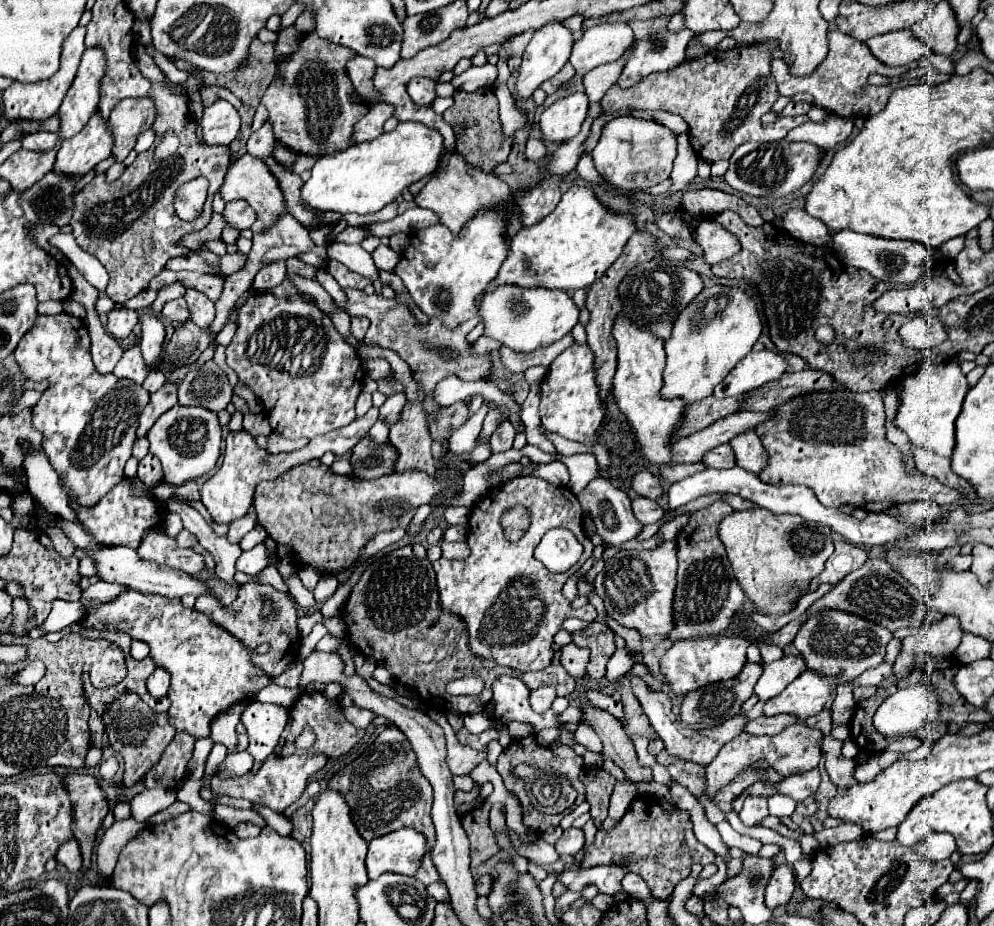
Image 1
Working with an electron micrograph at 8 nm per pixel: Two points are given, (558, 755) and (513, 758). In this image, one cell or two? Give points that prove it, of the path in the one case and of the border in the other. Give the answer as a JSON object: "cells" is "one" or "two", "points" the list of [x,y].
{"cells":"one","points":[[540,758]]}

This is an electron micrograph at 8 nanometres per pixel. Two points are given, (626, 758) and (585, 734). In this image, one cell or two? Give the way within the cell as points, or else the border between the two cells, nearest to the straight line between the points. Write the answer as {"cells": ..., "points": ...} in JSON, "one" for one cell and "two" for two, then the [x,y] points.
{"cells":"two","points":[[582,722],[592,726],[600,740],[602,740],[602,753]]}

